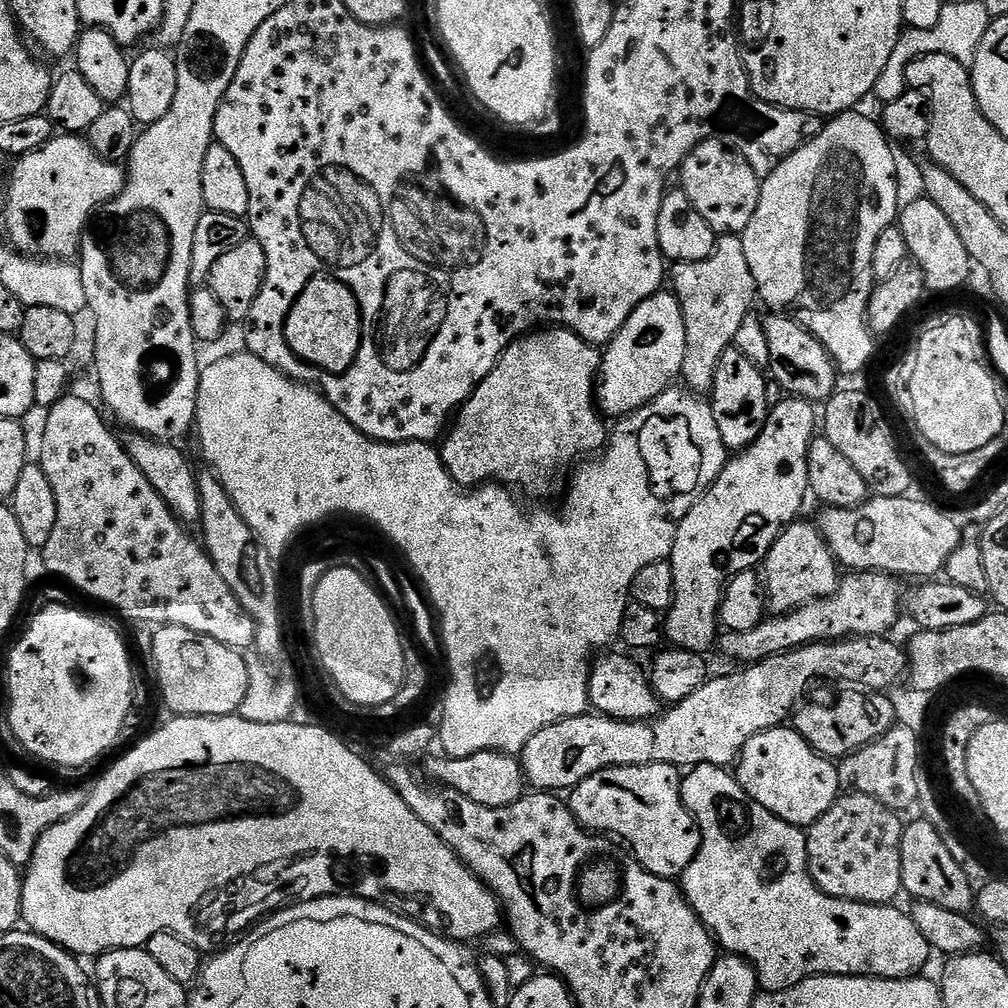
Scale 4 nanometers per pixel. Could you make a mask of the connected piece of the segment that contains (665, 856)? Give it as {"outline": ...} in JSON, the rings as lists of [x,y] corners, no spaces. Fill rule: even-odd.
{"outline":[[[643,764],[642,766],[618,766],[603,768],[590,778],[586,778],[571,789],[566,803],[572,809],[574,818],[593,834],[615,834],[630,849],[638,863],[650,874],[661,876],[667,880],[683,877],[690,862],[700,849],[700,827],[696,819],[686,810],[680,793],[682,772],[675,764]]]}

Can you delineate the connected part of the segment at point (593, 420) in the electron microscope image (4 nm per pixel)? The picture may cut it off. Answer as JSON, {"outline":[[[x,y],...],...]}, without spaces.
{"outline":[[[548,326],[543,330],[533,330],[521,336],[520,339],[513,340],[512,345],[500,356],[500,361],[496,363],[496,368],[490,370],[490,374],[486,374],[484,381],[472,391],[472,397],[465,404],[460,405],[455,413],[454,423],[447,429],[446,435],[439,445],[440,460],[446,466],[448,473],[454,477],[457,485],[479,486],[485,482],[495,482],[501,486],[511,486],[513,489],[521,488],[522,491],[529,492],[532,496],[552,496],[560,487],[563,489],[566,484],[566,476],[564,480],[564,467],[587,446],[588,440],[604,442],[607,441],[610,435],[609,429],[604,429],[606,420],[598,411],[598,405],[594,399],[601,359],[602,352],[597,345],[587,344],[578,334],[574,334],[568,328],[559,326]]]}

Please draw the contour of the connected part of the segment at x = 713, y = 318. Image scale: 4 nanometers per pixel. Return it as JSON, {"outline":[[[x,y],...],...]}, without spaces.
{"outline":[[[721,235],[710,258],[702,258],[702,262],[673,263],[670,288],[682,306],[686,326],[686,358],[680,376],[691,391],[711,393],[718,358],[732,347],[734,334],[738,334],[738,326],[742,326],[742,318],[749,316],[753,311],[752,303],[758,300],[754,274],[750,274],[750,262],[746,262],[743,239]]]}

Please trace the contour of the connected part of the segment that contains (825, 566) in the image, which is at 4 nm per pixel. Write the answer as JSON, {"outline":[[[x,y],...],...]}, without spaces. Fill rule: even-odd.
{"outline":[[[800,523],[787,525],[762,561],[762,588],[766,593],[766,604],[776,614],[792,612],[804,604],[834,594],[842,579],[837,558],[824,541],[819,527],[815,523]]]}

